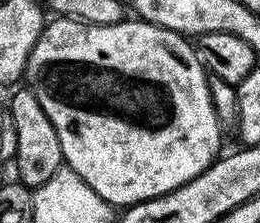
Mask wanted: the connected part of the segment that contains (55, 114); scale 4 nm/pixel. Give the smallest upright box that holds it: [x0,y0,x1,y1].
[24,18,224,206]

